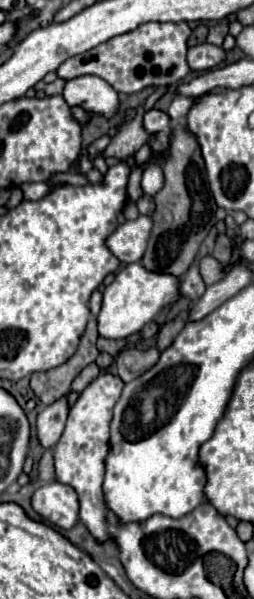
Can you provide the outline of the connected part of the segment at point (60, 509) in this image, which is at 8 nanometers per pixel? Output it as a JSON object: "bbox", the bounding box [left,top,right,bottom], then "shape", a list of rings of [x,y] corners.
{"bbox":[32,482,78,528],"shape":[[[62,482],[40,486],[32,496],[32,508],[60,528],[72,528],[78,522],[78,496],[72,486]]]}

